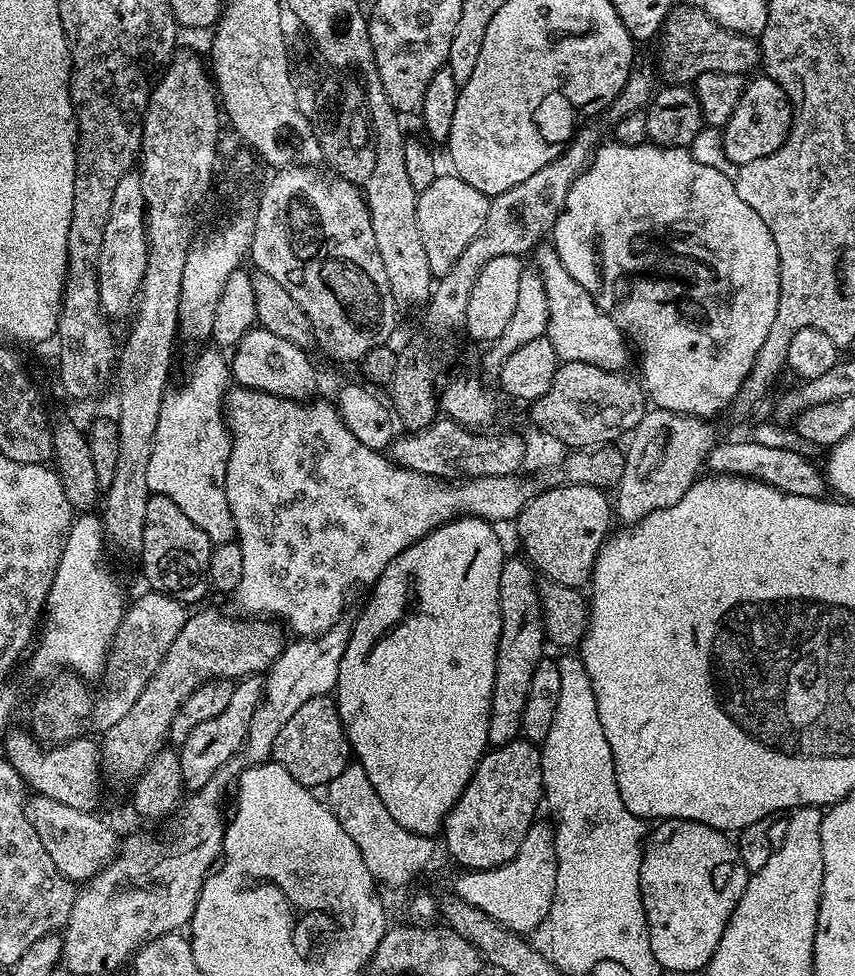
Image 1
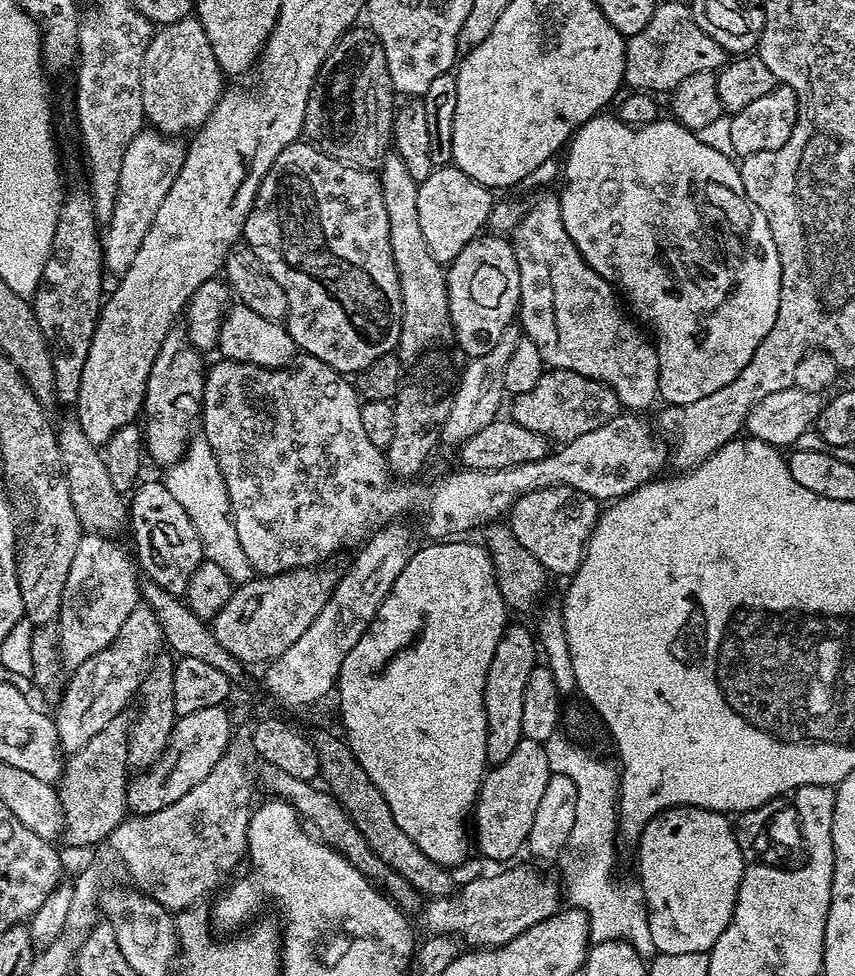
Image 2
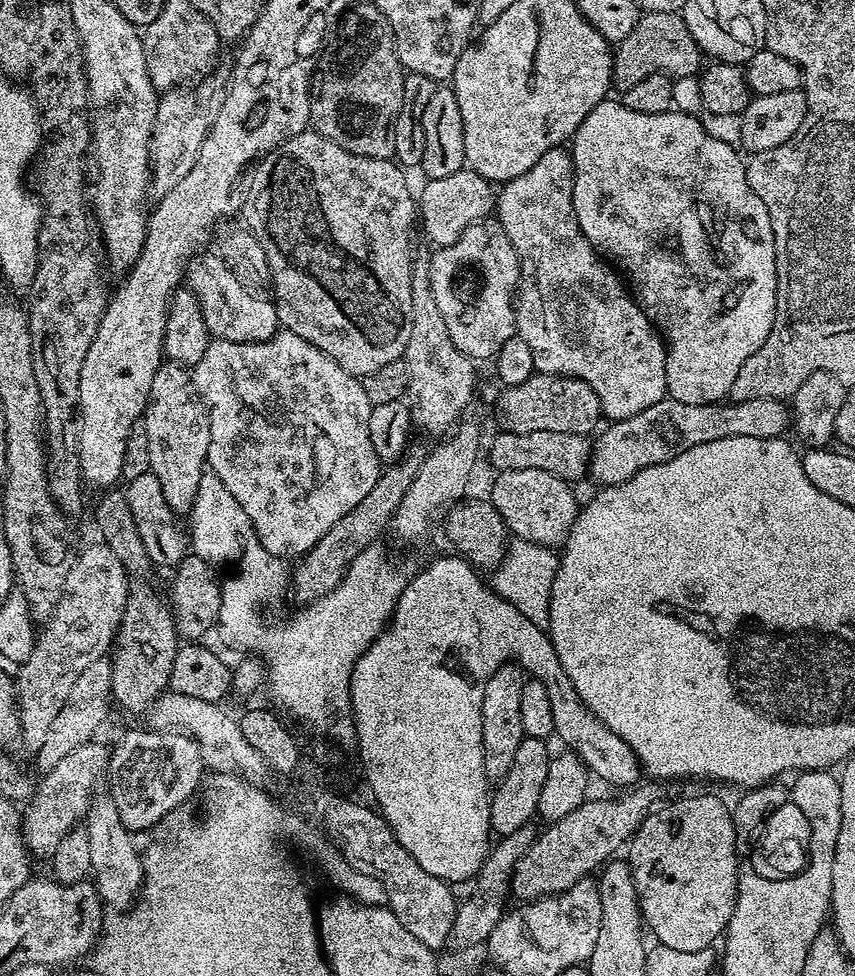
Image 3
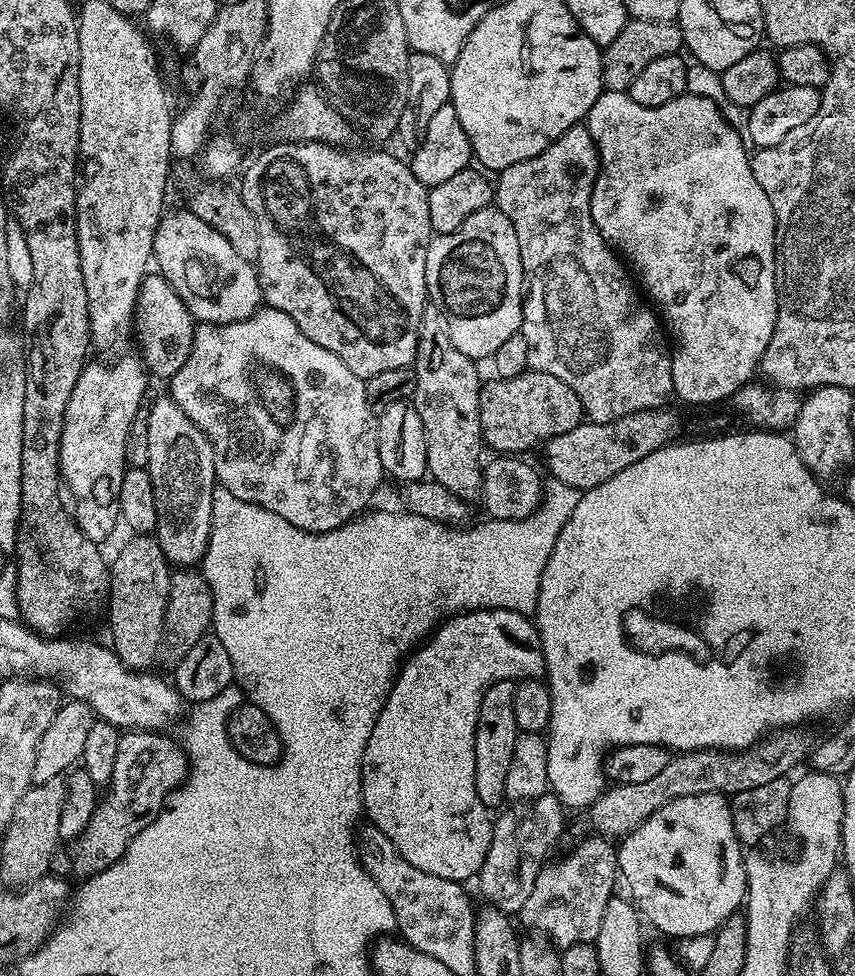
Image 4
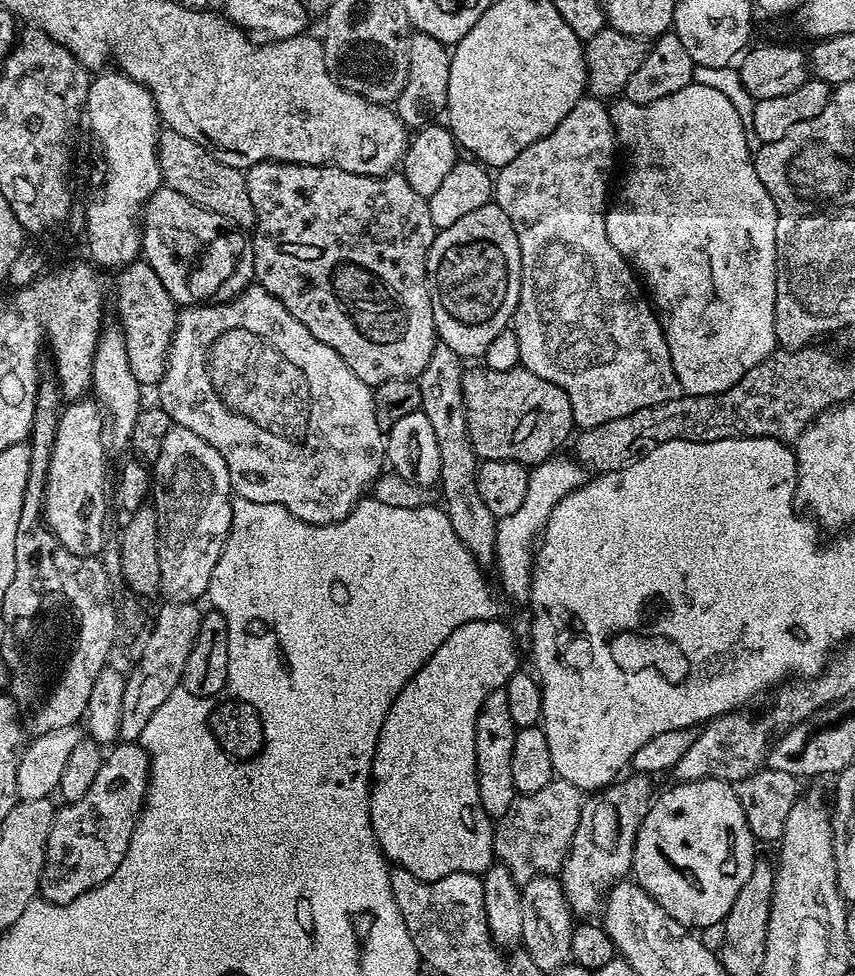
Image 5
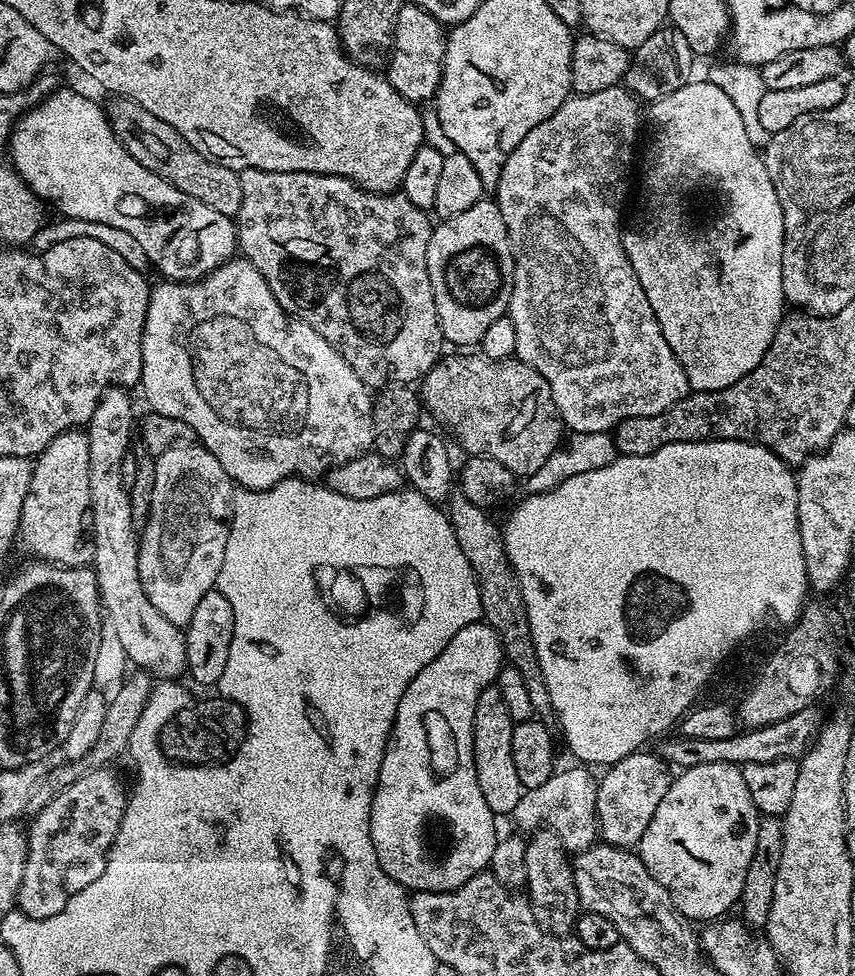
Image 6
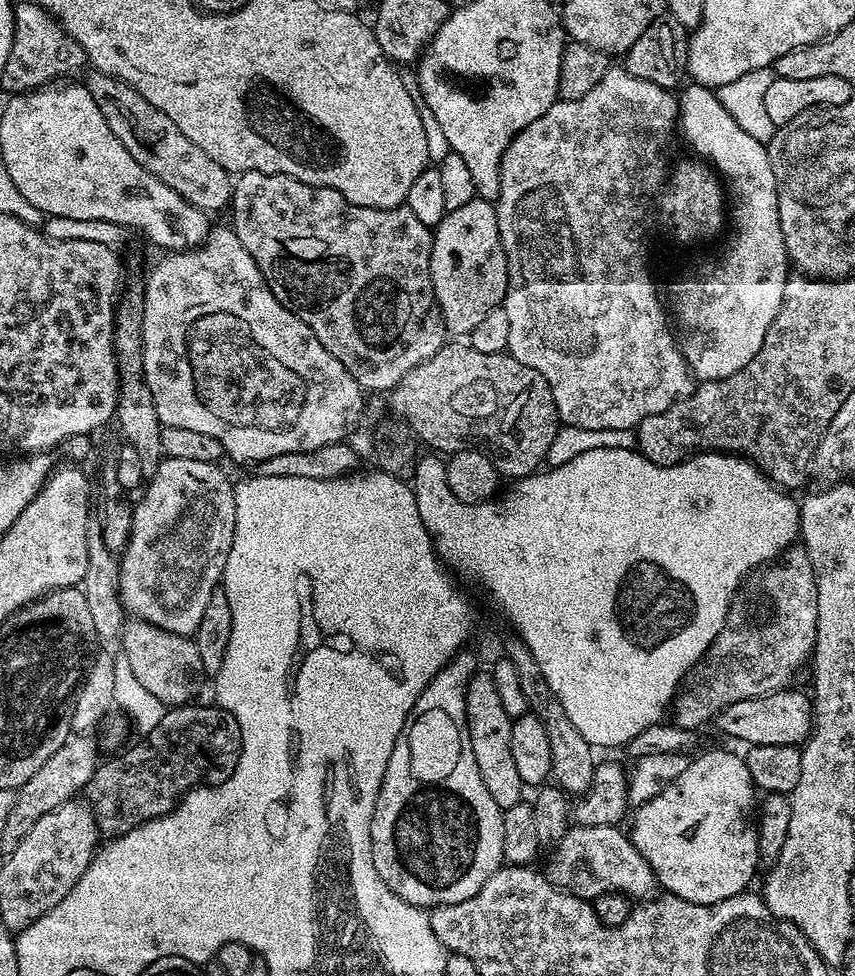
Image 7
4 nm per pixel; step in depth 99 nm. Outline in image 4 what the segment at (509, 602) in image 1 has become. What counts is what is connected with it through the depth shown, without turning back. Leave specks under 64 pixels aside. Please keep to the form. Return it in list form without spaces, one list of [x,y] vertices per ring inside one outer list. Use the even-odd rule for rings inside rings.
[[[512,678],[494,682],[494,686],[482,694],[482,706],[478,706],[478,722],[474,734],[474,788],[478,790],[478,798],[482,798],[490,810],[499,809],[499,804],[506,800],[506,777],[514,758],[514,742],[518,731],[514,722],[516,685],[517,681]]]

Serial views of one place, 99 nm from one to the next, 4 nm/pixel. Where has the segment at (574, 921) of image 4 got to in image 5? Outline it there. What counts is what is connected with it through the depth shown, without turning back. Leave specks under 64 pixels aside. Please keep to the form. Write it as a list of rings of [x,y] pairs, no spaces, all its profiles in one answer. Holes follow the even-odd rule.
[[[644,774],[631,775],[591,793],[581,803],[578,826],[563,857],[564,865],[558,871],[568,907],[577,917],[591,917],[588,915],[601,907],[608,889],[631,873],[636,835],[654,799],[652,784],[648,781],[651,779]]]

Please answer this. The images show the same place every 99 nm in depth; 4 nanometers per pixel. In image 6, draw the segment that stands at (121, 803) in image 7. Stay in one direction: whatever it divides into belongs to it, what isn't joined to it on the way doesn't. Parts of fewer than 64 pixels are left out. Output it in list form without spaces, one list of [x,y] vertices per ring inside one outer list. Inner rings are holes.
[[[215,698],[189,703],[164,728],[160,742],[165,756],[172,762],[185,764],[210,764],[223,762],[239,752],[248,734],[248,718],[242,706],[232,700]]]

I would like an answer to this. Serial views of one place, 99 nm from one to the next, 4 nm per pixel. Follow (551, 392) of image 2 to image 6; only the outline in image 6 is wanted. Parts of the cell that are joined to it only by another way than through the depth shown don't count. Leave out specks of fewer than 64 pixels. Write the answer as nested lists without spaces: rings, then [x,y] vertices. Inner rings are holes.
[[[475,354],[476,356],[448,356],[436,361],[436,365],[424,376],[422,381],[422,404],[428,412],[441,424],[441,429],[449,428],[452,436],[465,448],[468,456],[489,456],[494,458],[494,462],[502,462],[502,466],[506,466],[506,470],[510,470],[513,476],[517,478],[526,478],[530,474],[534,474],[534,470],[538,470],[538,466],[542,466],[542,462],[546,462],[546,458],[550,458],[550,454],[554,454],[554,450],[560,447],[562,443],[562,435],[565,431],[563,422],[560,421],[558,414],[558,406],[554,402],[554,398],[550,394],[550,386],[546,382],[546,378],[542,378],[542,374],[538,374],[538,370],[534,370],[530,366],[526,366],[520,360],[515,358],[511,360],[491,360],[483,354]]]

